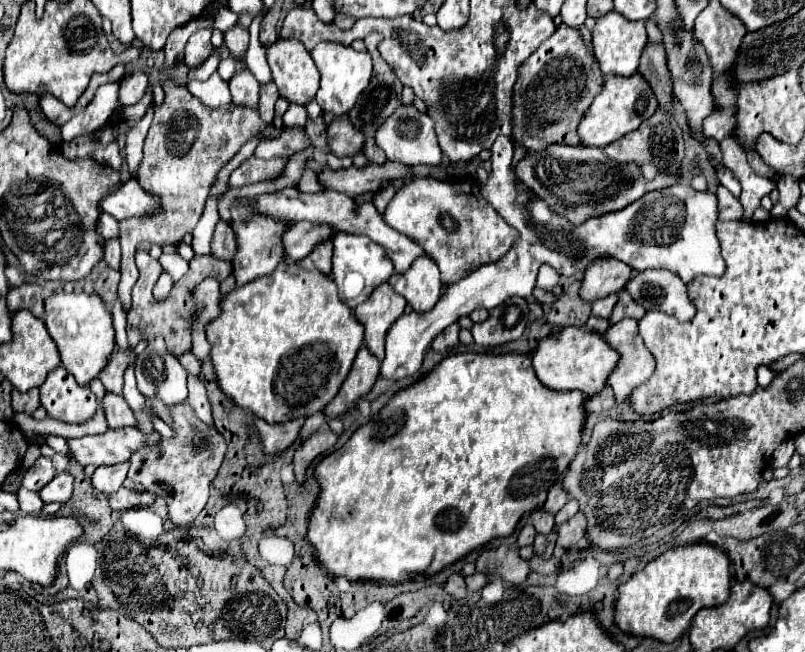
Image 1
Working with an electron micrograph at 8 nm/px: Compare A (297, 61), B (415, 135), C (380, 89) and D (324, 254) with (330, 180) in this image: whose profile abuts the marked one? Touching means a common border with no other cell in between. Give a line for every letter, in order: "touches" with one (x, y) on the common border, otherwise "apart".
A: apart
B: touches (399, 161)
C: touches (377, 164)
D: apart

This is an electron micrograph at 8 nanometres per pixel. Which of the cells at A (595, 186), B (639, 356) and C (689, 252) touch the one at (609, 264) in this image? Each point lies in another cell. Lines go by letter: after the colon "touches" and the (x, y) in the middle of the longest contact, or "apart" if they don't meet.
A: apart
B: apart
C: touches (611, 257)

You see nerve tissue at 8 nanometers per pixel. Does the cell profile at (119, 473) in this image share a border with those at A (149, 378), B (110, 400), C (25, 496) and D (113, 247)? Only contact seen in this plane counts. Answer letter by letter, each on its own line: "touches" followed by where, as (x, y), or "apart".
A: apart
B: apart
C: apart
D: apart

